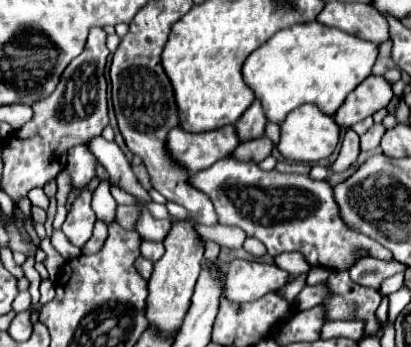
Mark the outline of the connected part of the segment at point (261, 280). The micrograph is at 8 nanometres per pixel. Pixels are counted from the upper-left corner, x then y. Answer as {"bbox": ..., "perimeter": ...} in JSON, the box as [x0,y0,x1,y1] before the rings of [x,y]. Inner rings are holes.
{"bbox":[226,260,288,302],"perimeter":[[[234,260],[228,264],[226,272],[226,298],[232,302],[252,302],[268,294],[270,290],[280,290],[288,282],[288,272],[276,264],[254,262],[254,260]]]}

